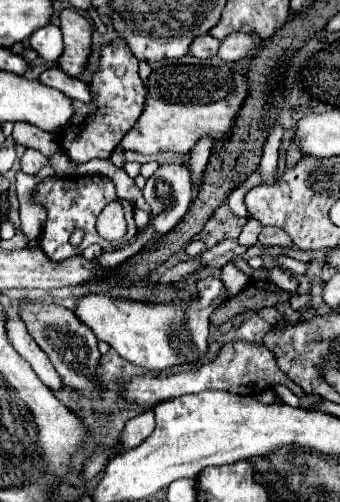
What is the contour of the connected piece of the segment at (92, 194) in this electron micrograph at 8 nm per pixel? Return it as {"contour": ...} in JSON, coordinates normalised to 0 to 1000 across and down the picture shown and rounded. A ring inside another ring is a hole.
{"contour":[[[147,349],[135,357],[124,357],[100,380],[100,404],[124,408],[141,424],[141,436],[124,452],[124,468],[118,468],[118,496],[135,504],[141,516],[153,520],[188,520],[200,512],[235,508],[259,488],[288,484],[306,500],[335,500],[335,496],[359,496],[376,484],[394,480],[406,456],[394,444],[394,408],[371,396],[359,396],[359,412],[365,412],[365,428],[376,440],[376,464],[353,476],[353,480],[306,480],[288,460],[282,460],[282,432],[294,428],[294,420],[324,404],[341,400],[341,380],[335,380],[335,365],[318,353],[294,353],[294,349],[271,349],[271,353],[171,353],[171,349]],[[224,456],[247,460],[247,476],[229,492],[218,492],[206,484],[206,472]]]}

